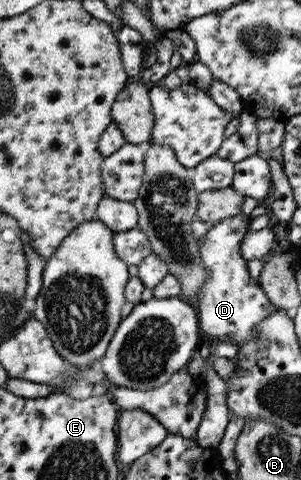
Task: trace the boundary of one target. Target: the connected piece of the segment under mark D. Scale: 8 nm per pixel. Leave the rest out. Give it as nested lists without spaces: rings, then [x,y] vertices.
[[[242,214],[213,224],[199,241],[201,258],[209,273],[201,293],[196,297],[202,332],[217,340],[230,340],[238,347],[252,338],[256,323],[282,313],[282,309],[269,301],[269,295],[265,295],[262,286],[250,278],[247,261],[241,256],[240,246],[247,234],[248,219],[251,220]]]

